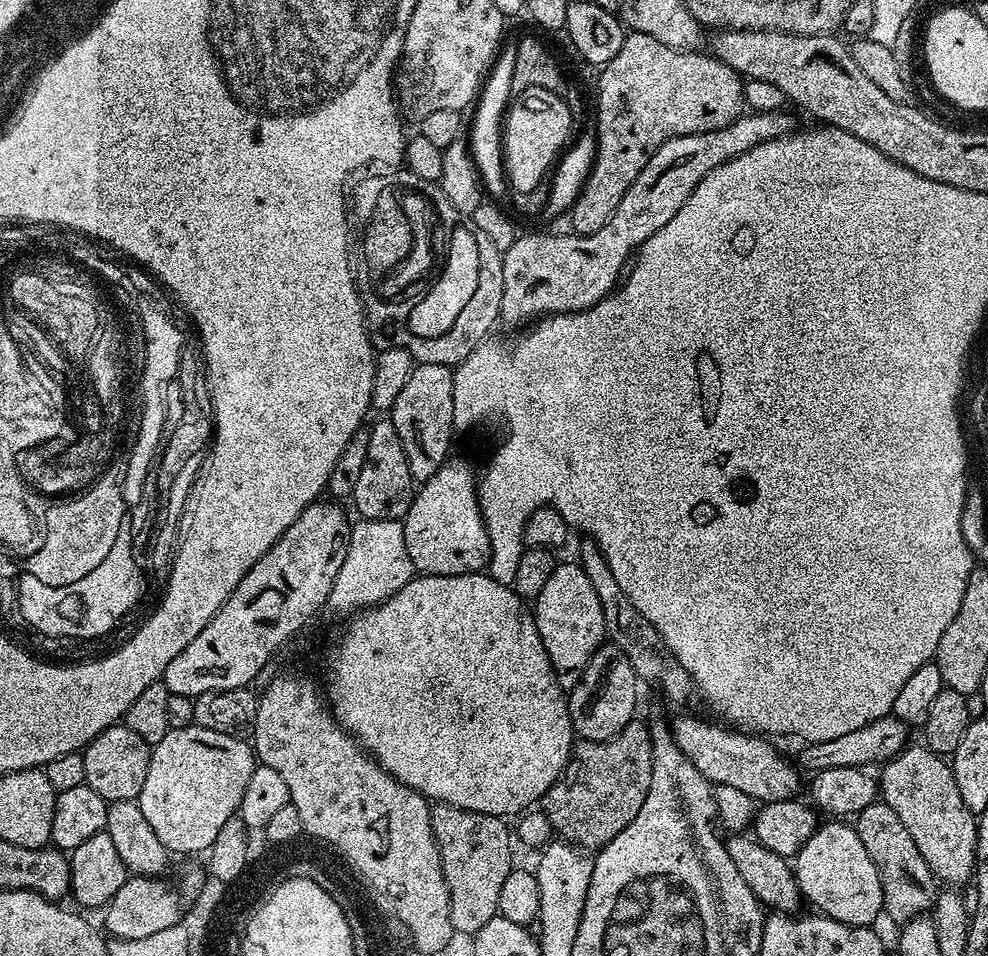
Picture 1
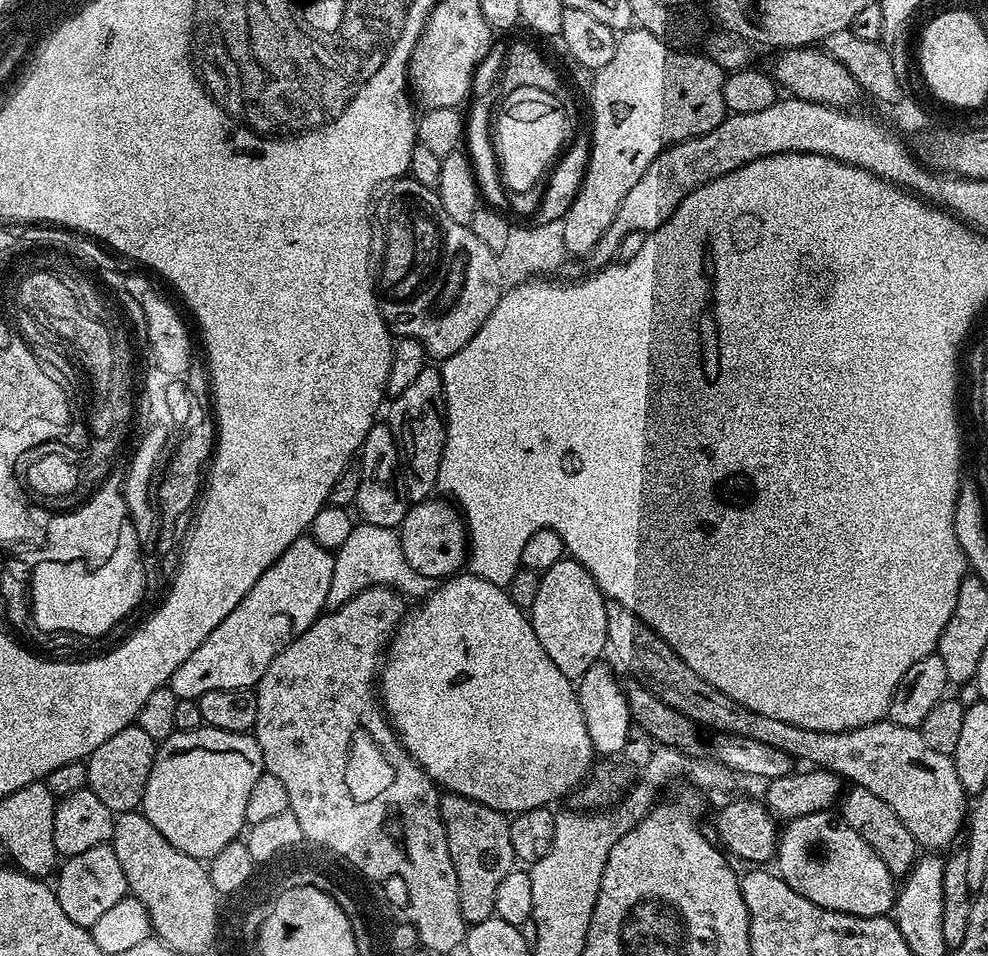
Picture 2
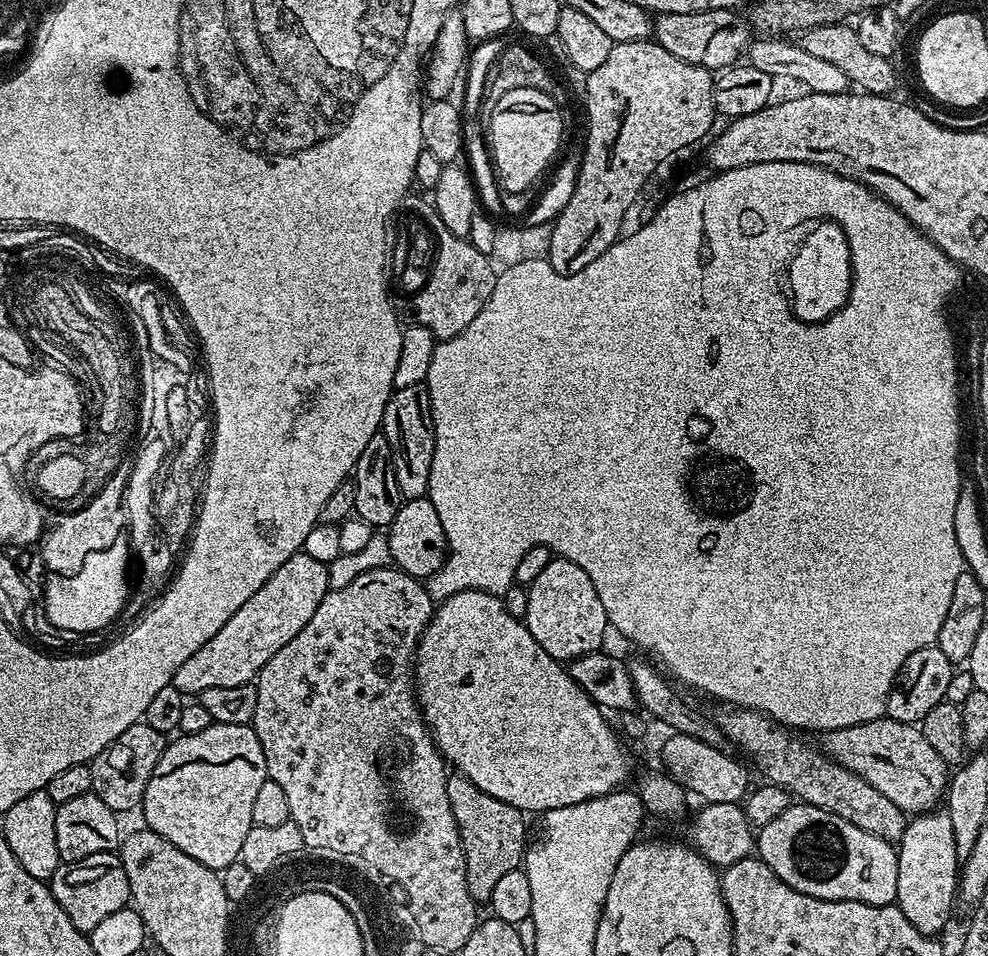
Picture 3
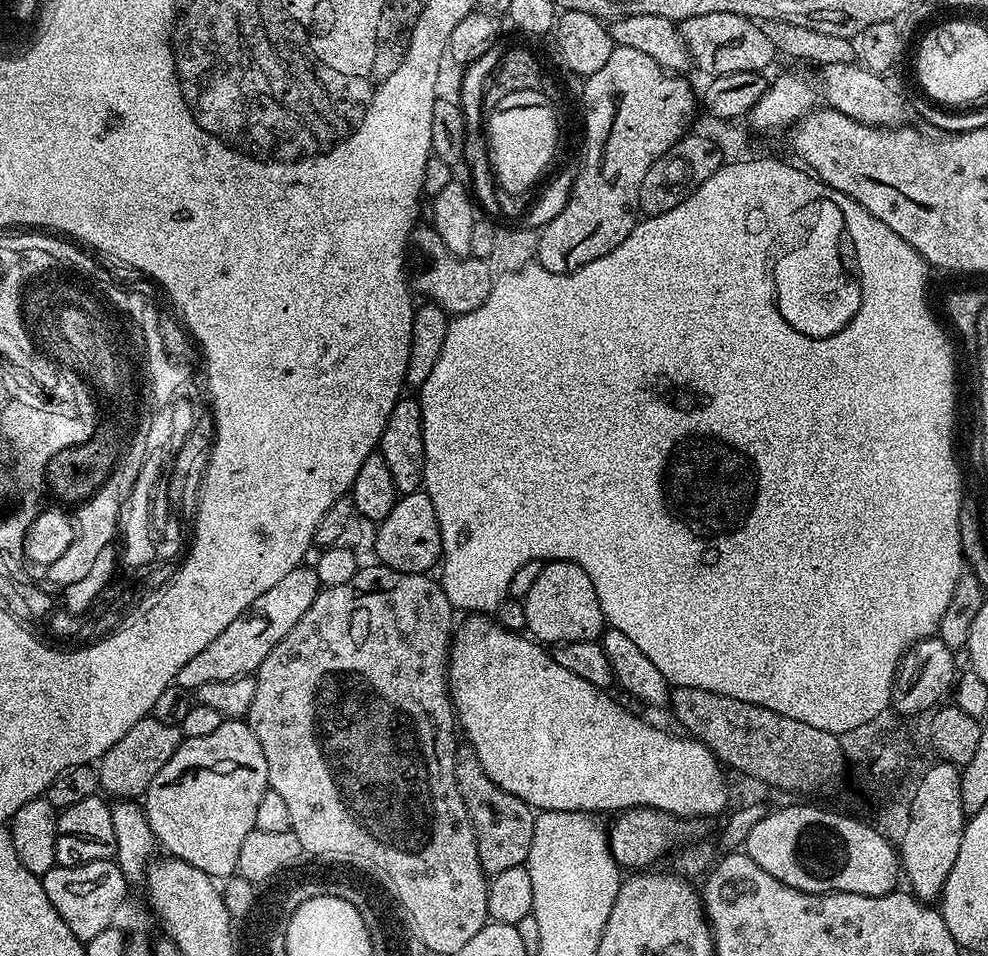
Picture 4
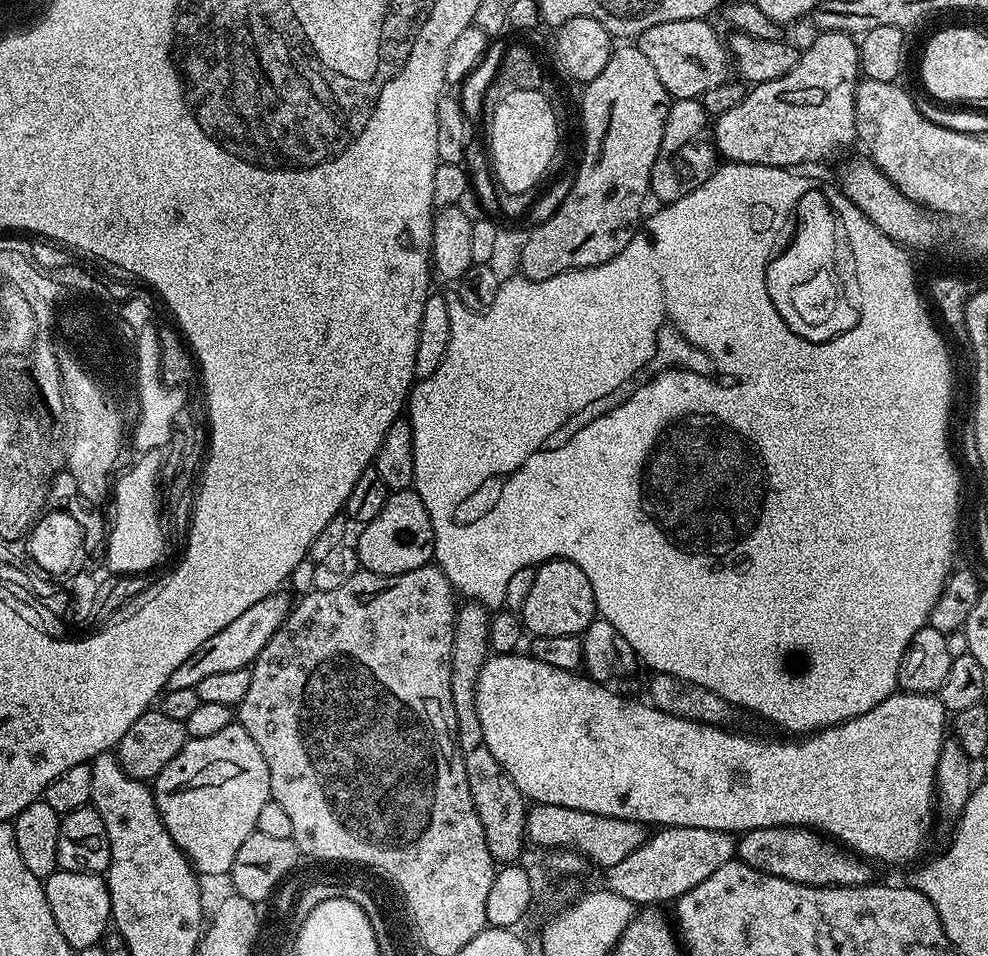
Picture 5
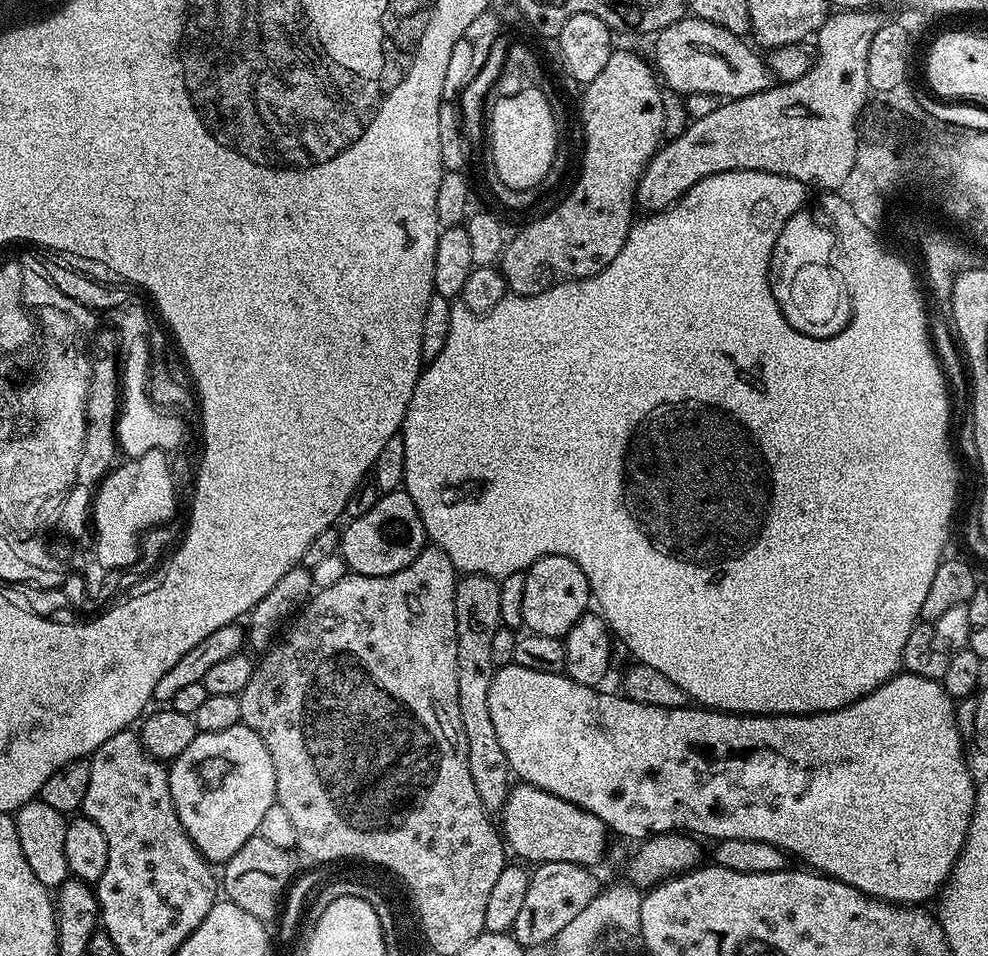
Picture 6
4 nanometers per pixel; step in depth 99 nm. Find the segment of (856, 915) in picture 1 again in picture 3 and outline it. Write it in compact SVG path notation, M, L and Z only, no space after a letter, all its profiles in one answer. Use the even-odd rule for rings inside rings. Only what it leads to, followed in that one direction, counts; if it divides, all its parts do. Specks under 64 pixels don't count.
M792 802L774 822L766 822L766 826L758 829L755 851L786 886L798 890L802 894L810 894L810 898L823 900L853 900L866 902L870 906L886 906L895 904L898 894L898 858L896 848L889 841L878 838L874 834L866 834L866 830L858 830L854 822L846 822L846 818L838 818L830 810L822 810L813 804Z

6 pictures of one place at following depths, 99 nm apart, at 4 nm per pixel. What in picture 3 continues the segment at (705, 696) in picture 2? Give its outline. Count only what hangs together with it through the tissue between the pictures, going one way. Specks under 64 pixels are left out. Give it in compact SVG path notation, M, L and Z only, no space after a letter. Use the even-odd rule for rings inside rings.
M881 718L845 728L829 728L819 733L818 747L825 756L866 778L874 790L886 794L905 814L931 812L945 799L950 777L949 765L926 742L915 724Z

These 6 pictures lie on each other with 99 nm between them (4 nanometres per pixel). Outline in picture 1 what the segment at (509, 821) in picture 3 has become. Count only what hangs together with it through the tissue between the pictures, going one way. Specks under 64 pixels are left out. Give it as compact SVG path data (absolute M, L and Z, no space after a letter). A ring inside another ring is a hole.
M433 803L431 810L430 826L434 830L434 838L442 862L442 874L446 878L446 886L450 894L452 931L475 934L478 930L482 930L482 926L486 926L486 922L490 922L490 918L498 915L498 897L503 884L506 883L506 878L514 867L514 861L512 861L514 840L510 835L510 828L504 825L507 823L501 817L474 810L462 810L458 806Z

